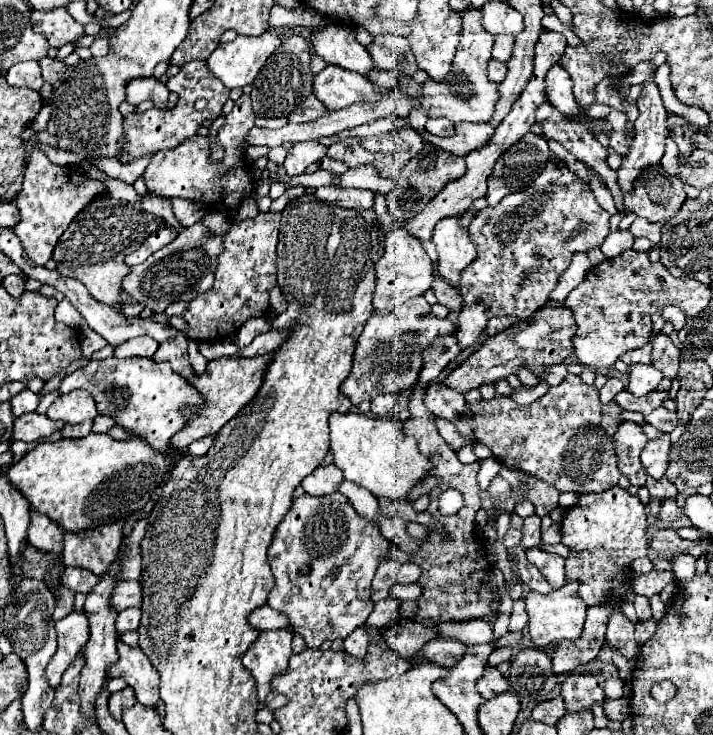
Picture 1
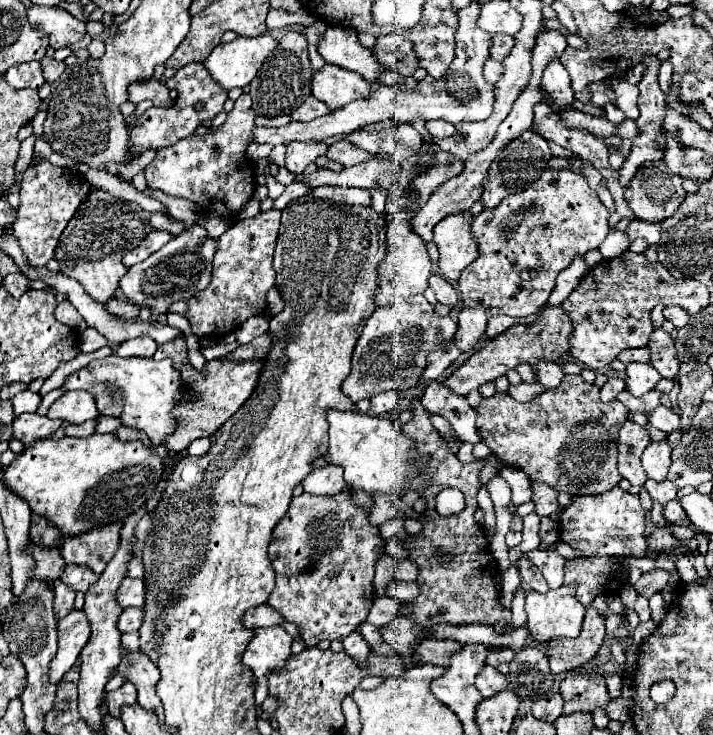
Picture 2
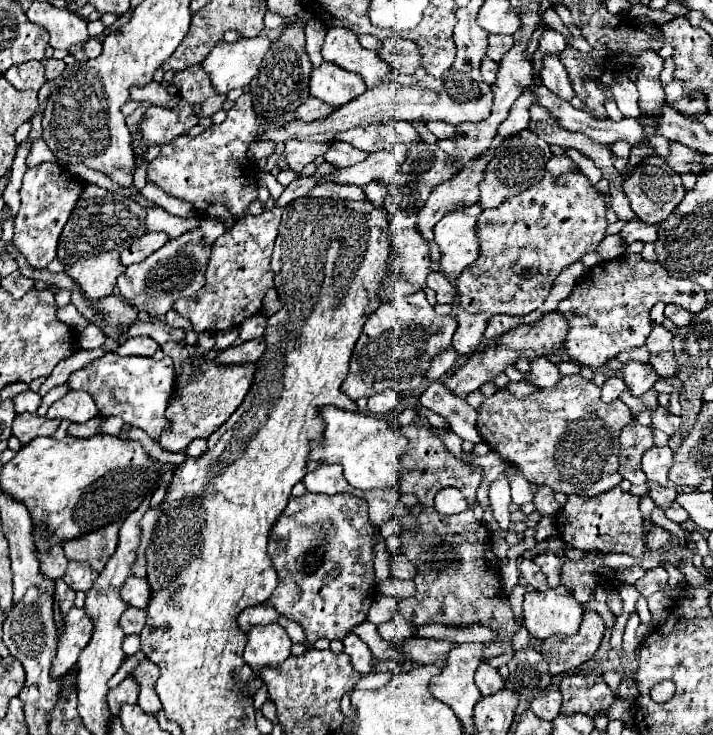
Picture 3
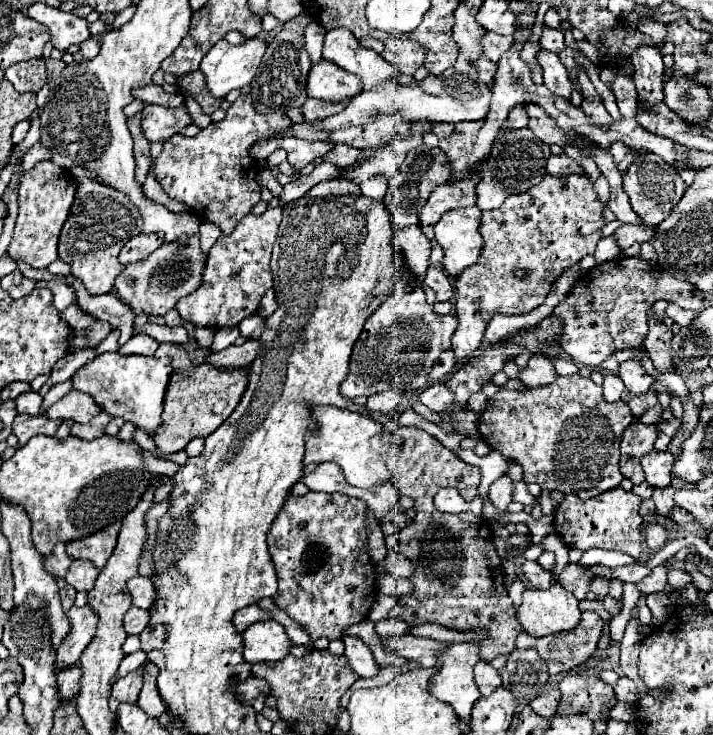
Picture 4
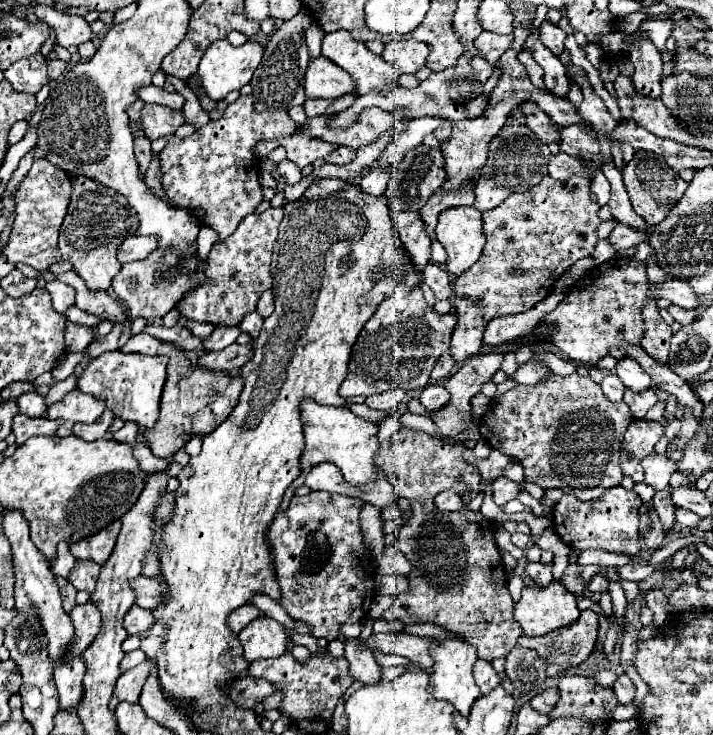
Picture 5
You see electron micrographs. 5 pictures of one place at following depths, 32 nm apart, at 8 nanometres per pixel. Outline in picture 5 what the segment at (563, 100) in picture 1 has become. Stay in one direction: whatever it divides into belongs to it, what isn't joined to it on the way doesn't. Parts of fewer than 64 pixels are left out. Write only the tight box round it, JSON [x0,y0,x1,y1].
[524,32,570,98]

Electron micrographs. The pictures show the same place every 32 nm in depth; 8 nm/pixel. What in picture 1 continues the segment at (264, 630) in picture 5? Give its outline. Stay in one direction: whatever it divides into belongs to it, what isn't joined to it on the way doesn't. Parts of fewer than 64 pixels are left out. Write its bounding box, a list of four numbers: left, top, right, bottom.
[242,630,292,702]

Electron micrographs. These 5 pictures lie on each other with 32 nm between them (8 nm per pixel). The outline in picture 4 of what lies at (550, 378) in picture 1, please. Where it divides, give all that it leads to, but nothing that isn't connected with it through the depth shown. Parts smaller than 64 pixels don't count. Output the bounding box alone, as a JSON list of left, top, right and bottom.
[520,356,558,388]

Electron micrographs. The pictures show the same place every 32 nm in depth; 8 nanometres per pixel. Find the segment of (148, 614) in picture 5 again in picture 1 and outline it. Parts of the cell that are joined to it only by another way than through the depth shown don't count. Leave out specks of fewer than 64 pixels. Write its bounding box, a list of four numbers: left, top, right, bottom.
[116,608,140,634]

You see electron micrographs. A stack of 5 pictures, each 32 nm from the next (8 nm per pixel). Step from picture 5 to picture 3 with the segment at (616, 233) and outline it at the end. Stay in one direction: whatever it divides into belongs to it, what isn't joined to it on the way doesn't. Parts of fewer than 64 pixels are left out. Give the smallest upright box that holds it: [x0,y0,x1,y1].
[622,220,659,244]

